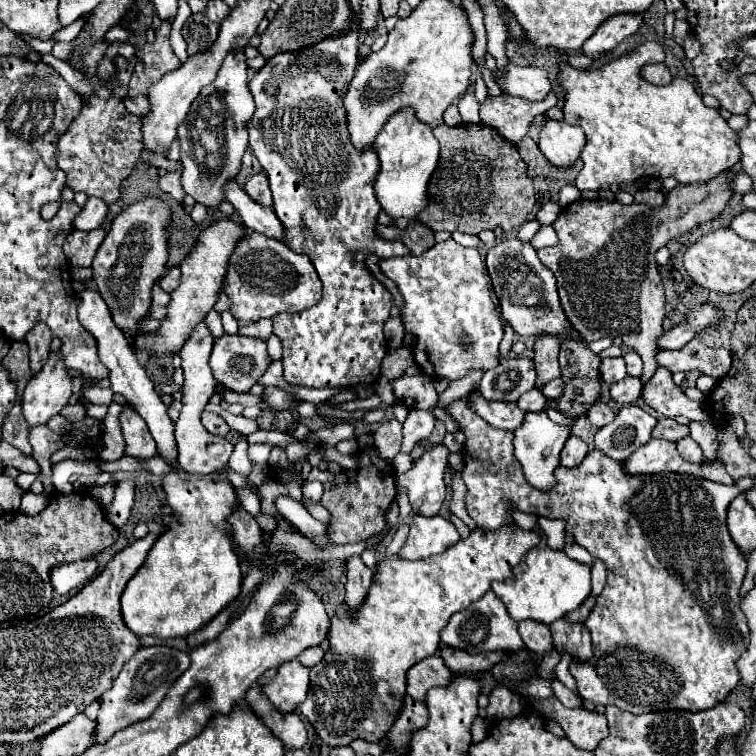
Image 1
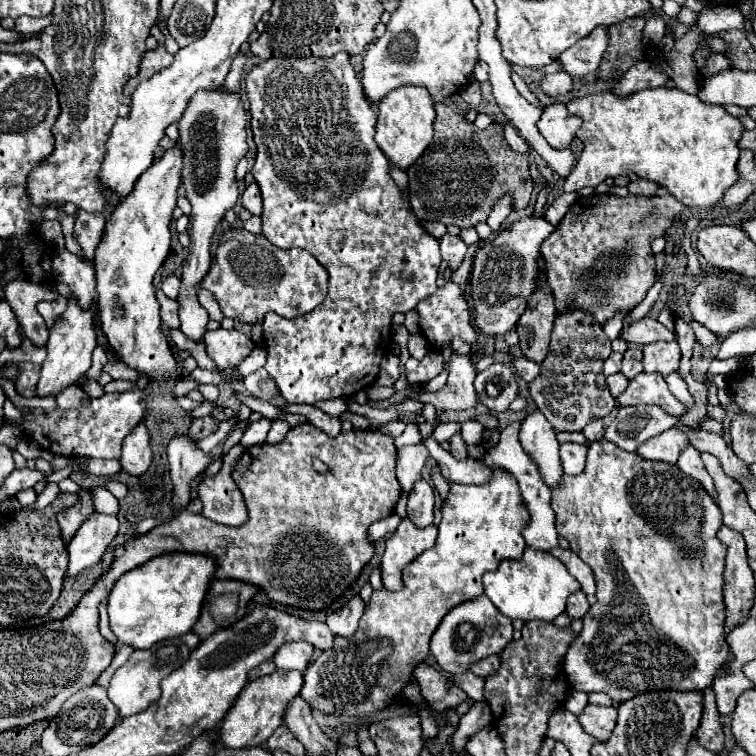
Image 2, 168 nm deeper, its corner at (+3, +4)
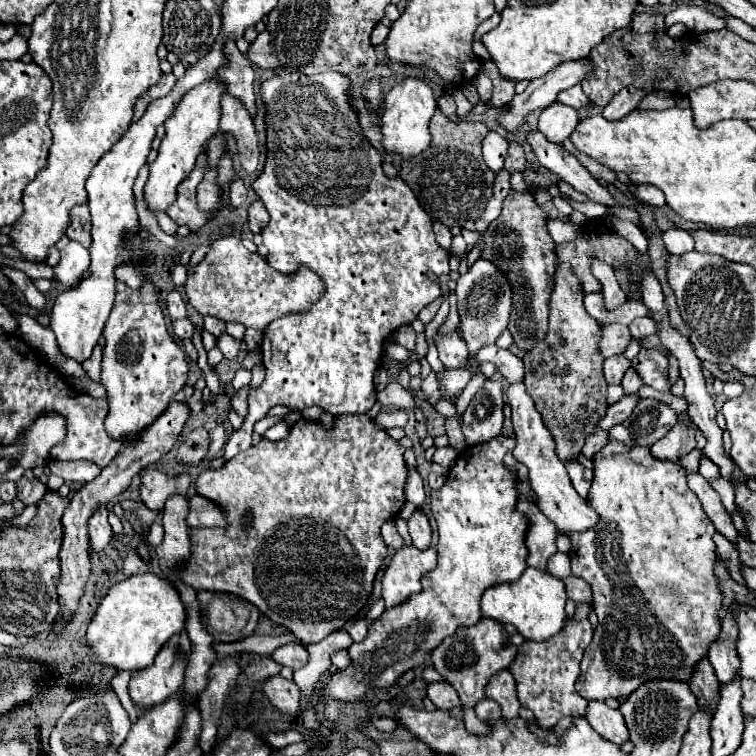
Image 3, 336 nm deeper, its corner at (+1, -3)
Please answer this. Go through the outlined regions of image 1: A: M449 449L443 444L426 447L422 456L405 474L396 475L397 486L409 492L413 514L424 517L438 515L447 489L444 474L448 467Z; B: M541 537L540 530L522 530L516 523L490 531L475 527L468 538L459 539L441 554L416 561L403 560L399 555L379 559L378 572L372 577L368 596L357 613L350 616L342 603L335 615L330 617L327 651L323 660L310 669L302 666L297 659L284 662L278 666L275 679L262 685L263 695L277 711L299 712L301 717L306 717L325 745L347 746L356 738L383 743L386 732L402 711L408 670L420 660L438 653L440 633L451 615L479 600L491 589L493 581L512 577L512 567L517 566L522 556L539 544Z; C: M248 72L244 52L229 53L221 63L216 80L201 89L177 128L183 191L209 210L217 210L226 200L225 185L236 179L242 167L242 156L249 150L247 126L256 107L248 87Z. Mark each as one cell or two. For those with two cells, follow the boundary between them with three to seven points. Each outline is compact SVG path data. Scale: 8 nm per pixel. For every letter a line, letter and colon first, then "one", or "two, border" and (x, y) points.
A: one
B: two, border (310, 669), (308, 674), (308, 690), (305, 698), (297, 706), (297, 711)
C: one

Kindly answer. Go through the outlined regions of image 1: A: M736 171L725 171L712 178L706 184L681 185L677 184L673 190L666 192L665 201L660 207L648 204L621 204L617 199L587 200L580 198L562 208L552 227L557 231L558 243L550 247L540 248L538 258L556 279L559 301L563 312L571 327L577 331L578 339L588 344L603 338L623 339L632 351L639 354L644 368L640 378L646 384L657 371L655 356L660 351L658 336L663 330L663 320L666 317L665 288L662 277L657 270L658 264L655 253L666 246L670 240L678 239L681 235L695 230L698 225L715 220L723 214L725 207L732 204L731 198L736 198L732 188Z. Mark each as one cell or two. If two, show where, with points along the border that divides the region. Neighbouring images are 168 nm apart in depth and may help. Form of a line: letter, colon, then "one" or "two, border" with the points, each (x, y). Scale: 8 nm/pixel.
A: one

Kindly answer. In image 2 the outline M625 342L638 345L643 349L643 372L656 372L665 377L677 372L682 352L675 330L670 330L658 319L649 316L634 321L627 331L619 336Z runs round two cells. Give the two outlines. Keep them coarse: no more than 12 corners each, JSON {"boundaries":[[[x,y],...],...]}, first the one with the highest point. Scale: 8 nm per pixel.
{"boundaries":[[[649,316],[634,321],[619,337],[642,348],[677,340],[675,330]],[[678,341],[643,346],[643,372],[677,372]]]}

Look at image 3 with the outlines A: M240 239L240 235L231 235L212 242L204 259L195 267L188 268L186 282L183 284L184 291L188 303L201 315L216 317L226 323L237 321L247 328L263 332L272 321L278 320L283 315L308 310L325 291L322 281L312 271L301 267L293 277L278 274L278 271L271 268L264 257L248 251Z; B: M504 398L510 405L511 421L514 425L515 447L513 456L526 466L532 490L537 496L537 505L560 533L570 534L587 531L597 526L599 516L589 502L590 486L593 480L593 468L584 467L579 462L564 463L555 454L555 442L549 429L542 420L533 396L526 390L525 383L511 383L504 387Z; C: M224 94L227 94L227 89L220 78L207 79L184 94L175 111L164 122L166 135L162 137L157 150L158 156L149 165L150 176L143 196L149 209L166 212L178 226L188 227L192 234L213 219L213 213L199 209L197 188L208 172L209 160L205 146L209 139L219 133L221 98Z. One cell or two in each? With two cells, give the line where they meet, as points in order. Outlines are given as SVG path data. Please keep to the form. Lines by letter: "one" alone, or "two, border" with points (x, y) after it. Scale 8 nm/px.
A: one
B: two, border (565, 463), (564, 466), (571, 485), (586, 500)
C: two, border (204, 147), (197, 155), (189, 173), (175, 188), (174, 199), (165, 209), (166, 211)

